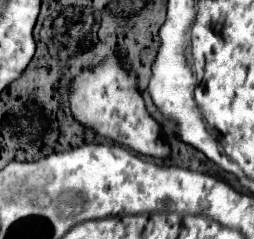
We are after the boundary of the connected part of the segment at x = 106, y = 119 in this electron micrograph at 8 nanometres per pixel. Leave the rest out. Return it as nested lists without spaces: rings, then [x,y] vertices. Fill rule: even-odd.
[[[108,56],[100,62],[100,66],[84,70],[80,76],[74,78],[70,92],[70,108],[80,124],[96,128],[100,136],[126,144],[138,154],[158,158],[166,158],[170,154],[170,146],[162,138],[158,122],[144,108],[142,96],[138,96],[134,74],[126,72],[116,56]]]

